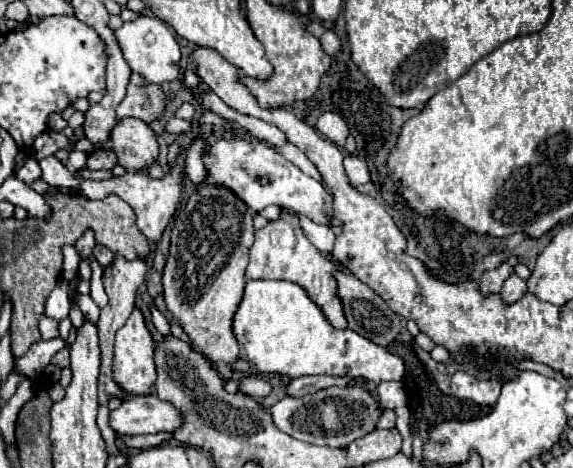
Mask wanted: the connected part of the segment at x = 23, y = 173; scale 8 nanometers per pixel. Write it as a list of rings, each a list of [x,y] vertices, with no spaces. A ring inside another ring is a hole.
[[[28,158],[26,160],[26,164],[18,170],[18,174],[16,174],[24,184],[32,184],[34,180],[38,180],[40,176],[42,176],[42,170],[40,170],[40,166],[38,166],[38,160],[34,160],[34,158]]]

